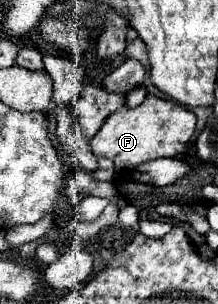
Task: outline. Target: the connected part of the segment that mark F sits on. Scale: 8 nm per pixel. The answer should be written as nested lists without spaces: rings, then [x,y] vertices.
[[[147,96],[137,108],[121,106],[115,110],[101,126],[101,130],[91,140],[91,150],[95,156],[107,156],[117,168],[135,168],[159,158],[175,158],[185,150],[185,144],[195,132],[197,116],[173,102],[157,96]]]

